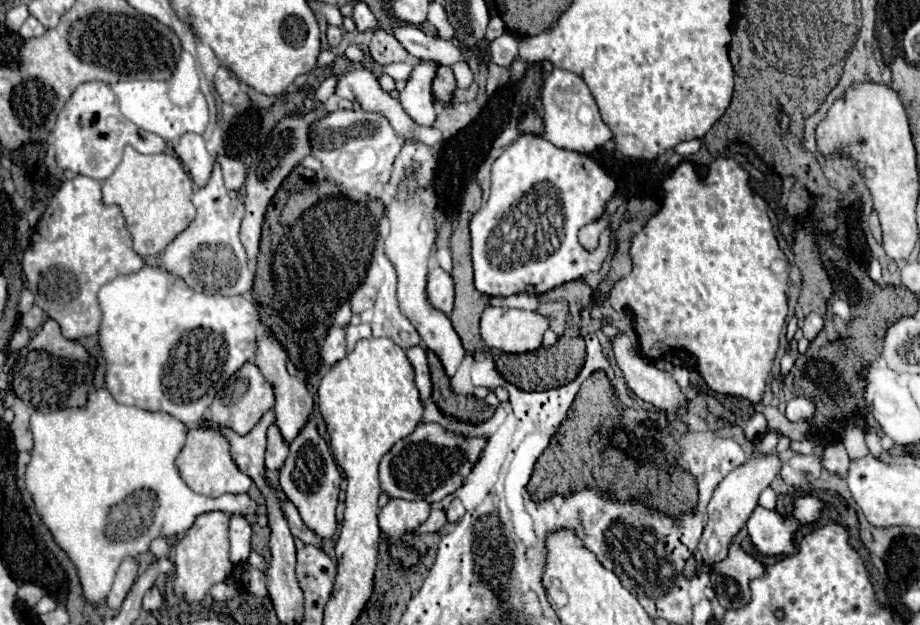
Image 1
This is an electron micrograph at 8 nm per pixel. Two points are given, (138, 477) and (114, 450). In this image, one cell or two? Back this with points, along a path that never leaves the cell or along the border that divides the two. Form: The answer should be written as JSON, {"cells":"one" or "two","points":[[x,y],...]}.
{"cells":"one","points":[[121,467]]}

